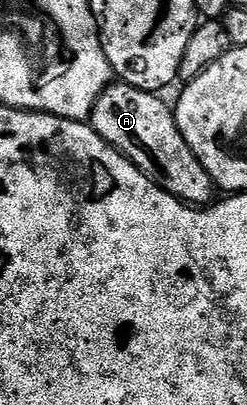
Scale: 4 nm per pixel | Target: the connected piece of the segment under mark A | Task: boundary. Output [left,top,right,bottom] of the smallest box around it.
[88,81,216,208]

